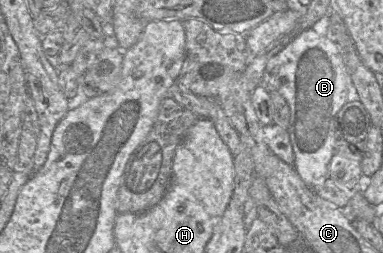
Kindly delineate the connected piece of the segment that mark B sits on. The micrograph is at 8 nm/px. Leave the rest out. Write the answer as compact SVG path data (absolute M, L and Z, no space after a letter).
M312 28L305 29L268 60L260 85L269 91L279 92L287 101L290 107L288 133L295 157L294 169L307 186L320 188L329 177L329 164L336 153L335 116L353 95L357 95L340 48L331 36L321 36Z

